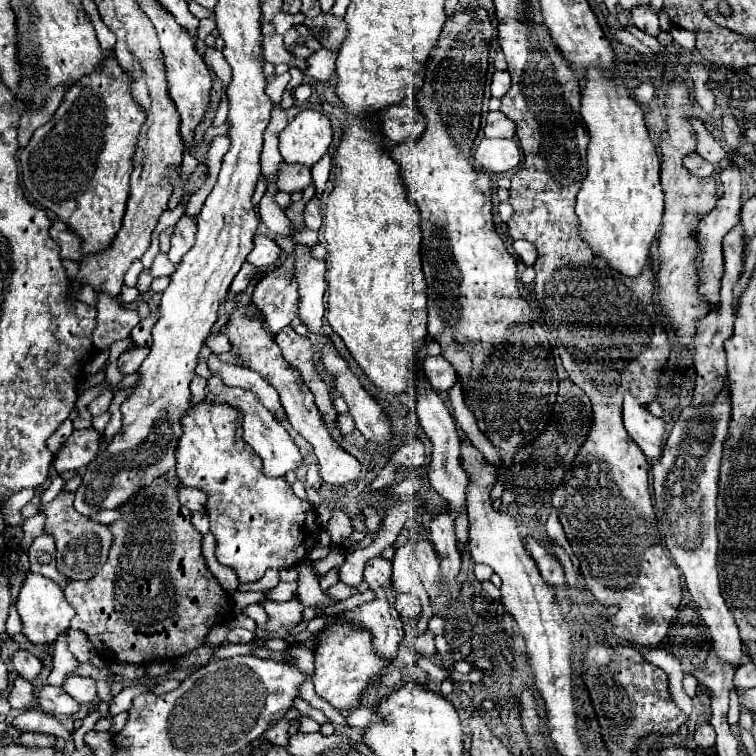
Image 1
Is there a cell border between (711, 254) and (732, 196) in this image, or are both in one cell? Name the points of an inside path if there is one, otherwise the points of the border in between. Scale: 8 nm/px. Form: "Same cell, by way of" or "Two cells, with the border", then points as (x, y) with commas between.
Same cell, by way of (712, 252), (729, 214)

